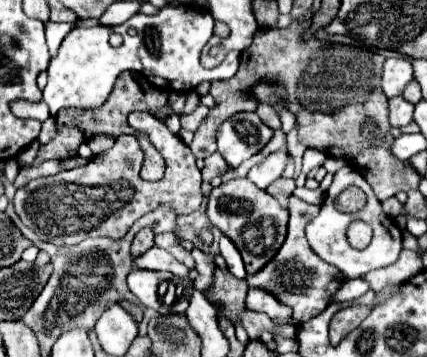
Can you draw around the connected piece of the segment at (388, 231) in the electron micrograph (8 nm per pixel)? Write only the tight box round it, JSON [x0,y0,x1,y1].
[306,166,402,278]

